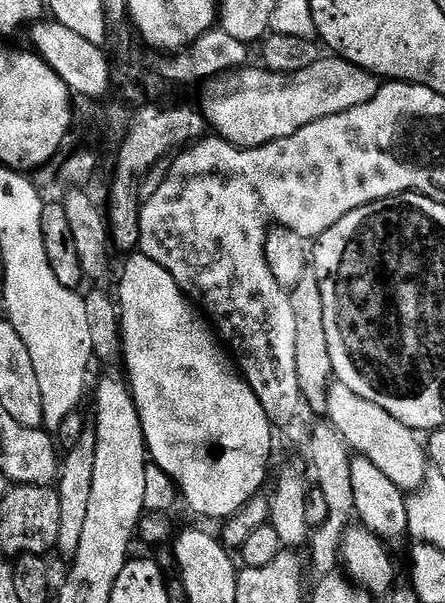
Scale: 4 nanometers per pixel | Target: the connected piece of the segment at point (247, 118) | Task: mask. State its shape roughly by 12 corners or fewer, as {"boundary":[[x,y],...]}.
{"boundary":[[337,56],[250,64],[201,87],[207,127],[263,146],[367,103],[375,75]]}

